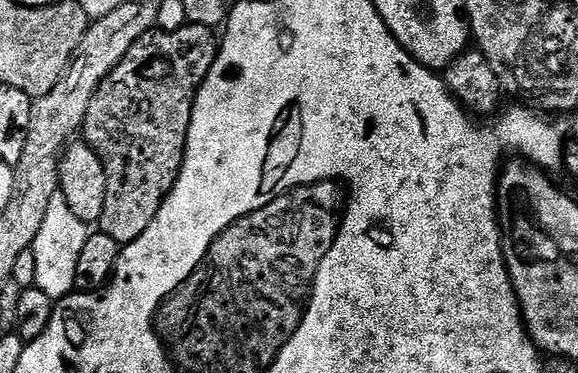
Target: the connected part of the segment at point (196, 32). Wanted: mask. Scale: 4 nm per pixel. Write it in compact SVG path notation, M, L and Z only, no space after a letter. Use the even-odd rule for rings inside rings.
M187 23L181 30L161 32L152 30L137 38L135 45L125 54L123 61L106 76L89 102L82 139L105 164L105 210L101 214L98 231L109 234L120 246L131 244L157 218L157 210L173 190L183 168L183 155L187 149L189 122L195 105L195 95L205 82L209 70L219 53L220 37L203 25Z

